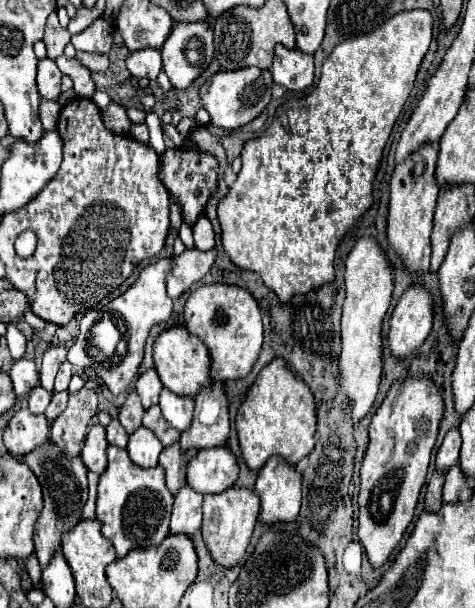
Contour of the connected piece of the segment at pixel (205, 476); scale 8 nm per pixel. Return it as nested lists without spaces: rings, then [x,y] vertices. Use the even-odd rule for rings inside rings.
[[[224,445],[218,449],[202,449],[188,465],[188,485],[198,493],[222,493],[238,479],[238,463]]]

